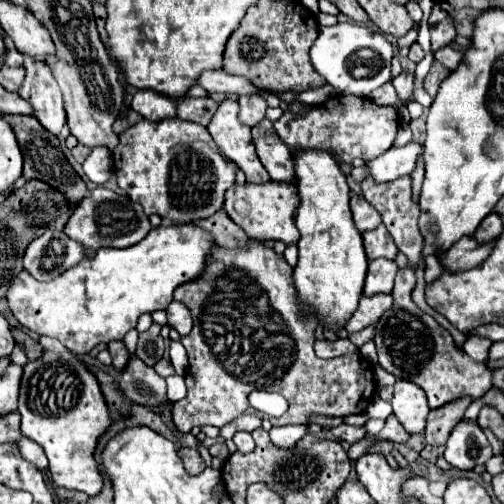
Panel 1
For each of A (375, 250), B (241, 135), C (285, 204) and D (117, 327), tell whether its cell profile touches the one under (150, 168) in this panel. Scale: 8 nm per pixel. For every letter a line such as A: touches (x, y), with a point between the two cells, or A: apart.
A: apart
B: touches (219, 150)
C: touches (225, 194)
D: touches (181, 223)

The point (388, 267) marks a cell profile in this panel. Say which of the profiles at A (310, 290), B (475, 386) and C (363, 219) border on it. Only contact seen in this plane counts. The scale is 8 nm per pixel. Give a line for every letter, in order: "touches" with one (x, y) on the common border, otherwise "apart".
A: touches (365, 278)
B: touches (394, 281)
C: apart

